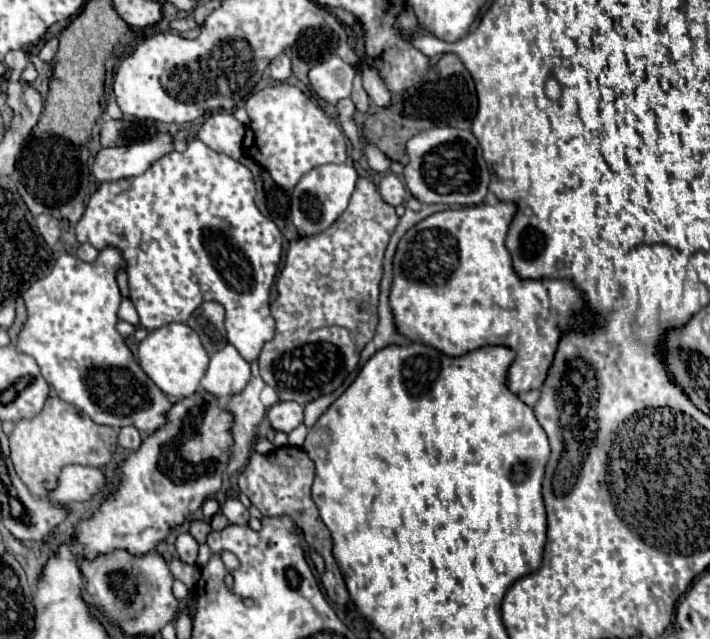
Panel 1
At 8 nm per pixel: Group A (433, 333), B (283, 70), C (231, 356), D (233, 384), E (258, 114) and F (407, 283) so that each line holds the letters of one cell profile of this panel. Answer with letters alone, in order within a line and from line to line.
A F
B
C D
E

